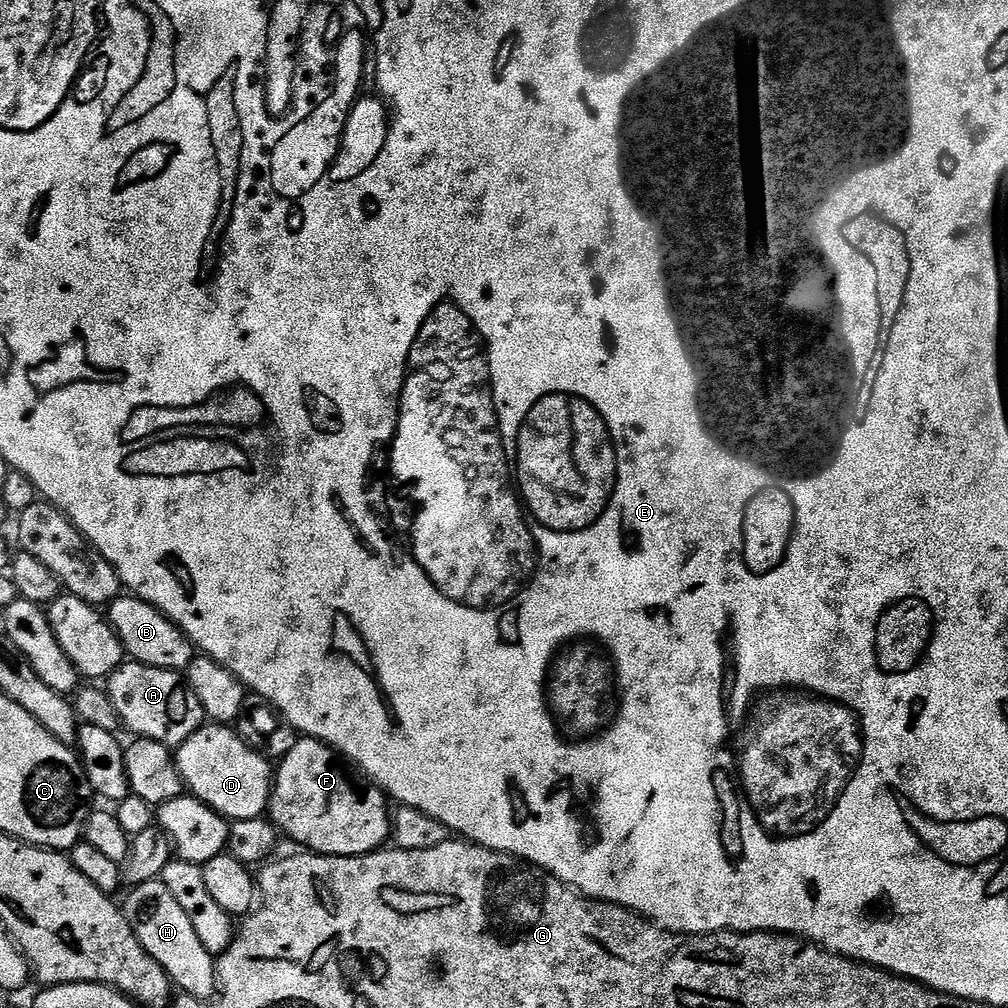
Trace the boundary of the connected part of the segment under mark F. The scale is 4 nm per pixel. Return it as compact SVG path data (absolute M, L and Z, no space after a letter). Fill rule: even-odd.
M311 738L297 739L296 743L289 748L279 761L278 767L274 772L274 783L272 786L272 796L268 799L267 815L270 817L273 825L278 829L281 837L289 836L296 844L305 844L307 851L321 856L365 856L367 852L379 852L389 843L392 834L393 813L388 812L389 797L382 791L377 784L372 783L355 764L344 759L336 749L331 748L329 744L323 744L321 740Z

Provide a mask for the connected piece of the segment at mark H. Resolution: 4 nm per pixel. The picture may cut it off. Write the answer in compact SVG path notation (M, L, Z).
M160 878L137 884L131 889L128 901L123 901L122 911L128 917L141 946L162 966L164 973L183 995L194 996L207 1002L217 995L216 960L202 944L186 911L178 906L177 899Z

